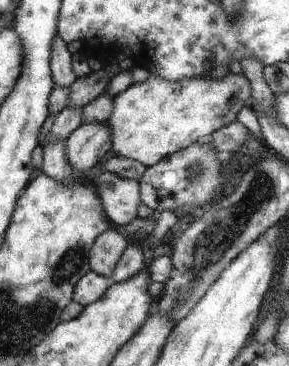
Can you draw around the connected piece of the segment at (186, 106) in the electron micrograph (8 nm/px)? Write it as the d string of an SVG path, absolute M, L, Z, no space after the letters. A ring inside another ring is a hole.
M230 72L217 79L214 77L190 77L180 82L150 75L143 82L133 83L125 91L114 96L113 109L107 120L113 136L112 150L116 155L135 160L147 168L168 155L183 151L192 143L204 142L219 128L236 122L238 112L242 107L247 106L250 100L251 81L244 73Z

